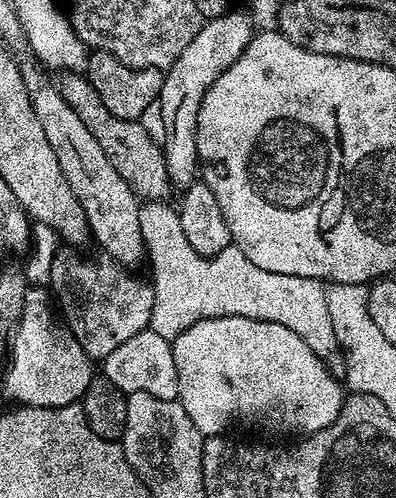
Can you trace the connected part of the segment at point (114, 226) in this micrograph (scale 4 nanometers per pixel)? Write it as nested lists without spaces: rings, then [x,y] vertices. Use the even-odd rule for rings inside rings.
[[[25,54],[16,60],[18,70],[22,74],[22,82],[26,82],[26,94],[30,94],[30,106],[34,106],[34,114],[38,118],[38,123],[42,125],[42,130],[46,133],[46,139],[50,141],[50,146],[54,149],[54,154],[58,154],[58,166],[62,166],[62,174],[66,174],[66,182],[70,182],[70,190],[74,190],[74,198],[82,206],[82,210],[88,219],[88,231],[91,239],[96,240],[100,248],[104,248],[103,255],[109,260],[115,260],[117,264],[125,266],[136,266],[139,260],[143,261],[146,256],[144,249],[144,239],[142,238],[142,226],[138,226],[138,214],[140,213],[141,201],[136,193],[130,190],[126,182],[122,182],[122,174],[110,166],[110,158],[98,146],[98,138],[90,134],[86,122],[74,114],[74,110],[62,98],[59,87],[55,83],[48,81],[49,73],[41,66],[41,63],[31,54]]]

